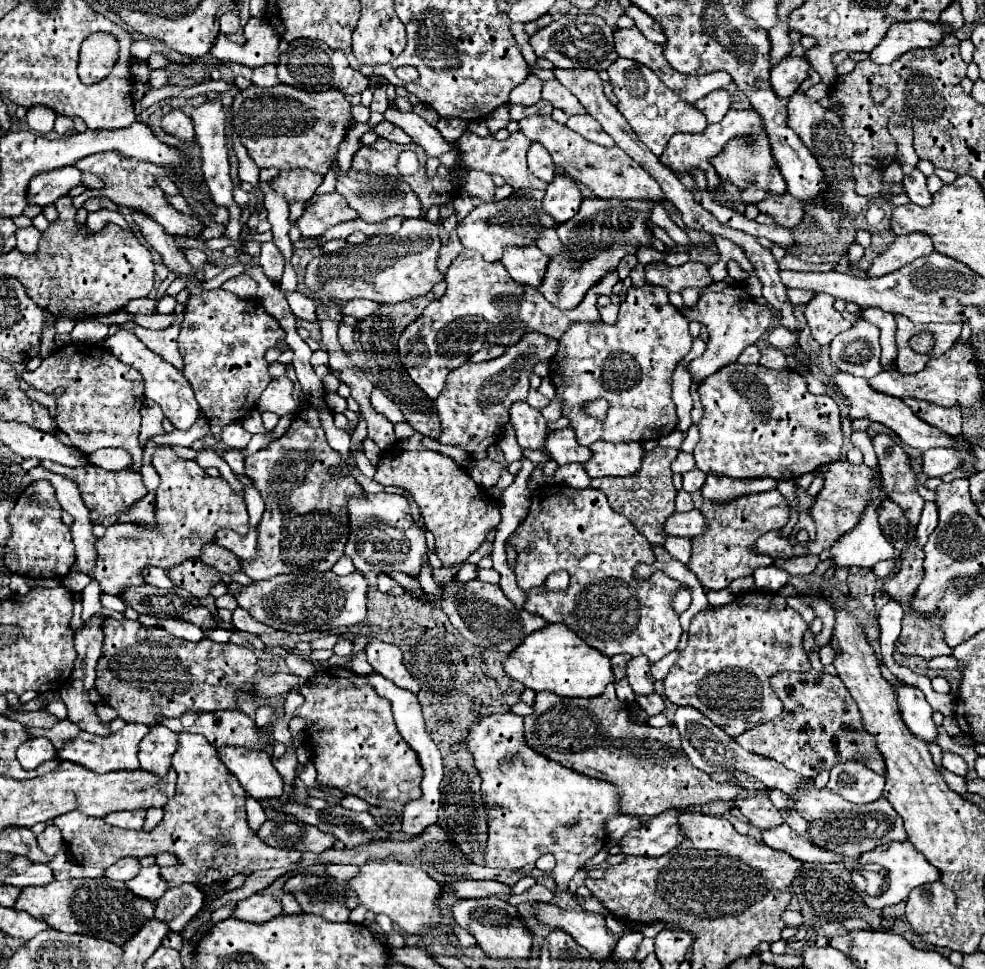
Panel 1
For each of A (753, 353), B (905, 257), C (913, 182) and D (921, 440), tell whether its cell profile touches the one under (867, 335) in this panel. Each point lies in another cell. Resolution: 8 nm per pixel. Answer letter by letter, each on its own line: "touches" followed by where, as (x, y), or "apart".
A: apart
B: apart
C: apart
D: touches (854, 374)

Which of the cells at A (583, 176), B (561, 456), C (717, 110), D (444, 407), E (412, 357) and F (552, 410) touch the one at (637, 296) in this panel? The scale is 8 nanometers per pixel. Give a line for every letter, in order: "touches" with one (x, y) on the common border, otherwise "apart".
A: apart
B: touches (577, 439)
C: apart
D: touches (555, 351)
E: touches (576, 322)
F: touches (562, 403)

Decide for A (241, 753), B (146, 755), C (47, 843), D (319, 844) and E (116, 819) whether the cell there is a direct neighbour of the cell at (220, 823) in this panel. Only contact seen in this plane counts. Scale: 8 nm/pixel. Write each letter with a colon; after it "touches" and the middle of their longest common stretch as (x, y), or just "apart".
A: touches (231, 771)
B: touches (176, 750)
C: touches (60, 832)
D: touches (276, 847)
E: touches (120, 827)

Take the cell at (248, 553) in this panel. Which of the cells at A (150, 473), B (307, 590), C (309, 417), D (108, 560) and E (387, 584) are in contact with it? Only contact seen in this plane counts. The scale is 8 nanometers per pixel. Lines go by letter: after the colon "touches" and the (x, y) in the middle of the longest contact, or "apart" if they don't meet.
A: apart
B: apart
C: touches (257, 552)
D: touches (231, 531)
E: apart

